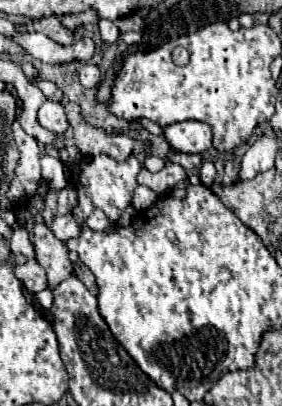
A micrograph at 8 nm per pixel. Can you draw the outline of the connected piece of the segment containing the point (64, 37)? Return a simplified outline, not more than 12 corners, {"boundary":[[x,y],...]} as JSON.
{"boundary":[[57,16],[17,26],[21,32],[43,30],[59,44],[71,44],[73,32]]}

